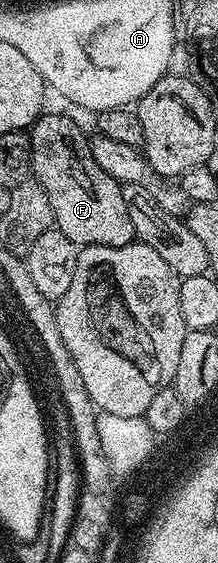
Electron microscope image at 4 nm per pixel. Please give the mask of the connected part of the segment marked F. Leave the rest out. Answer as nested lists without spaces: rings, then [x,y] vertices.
[[[68,113],[41,114],[30,128],[32,171],[52,206],[55,226],[80,247],[121,247],[136,239],[130,213],[126,213],[124,187],[92,160],[89,136],[76,130]]]

